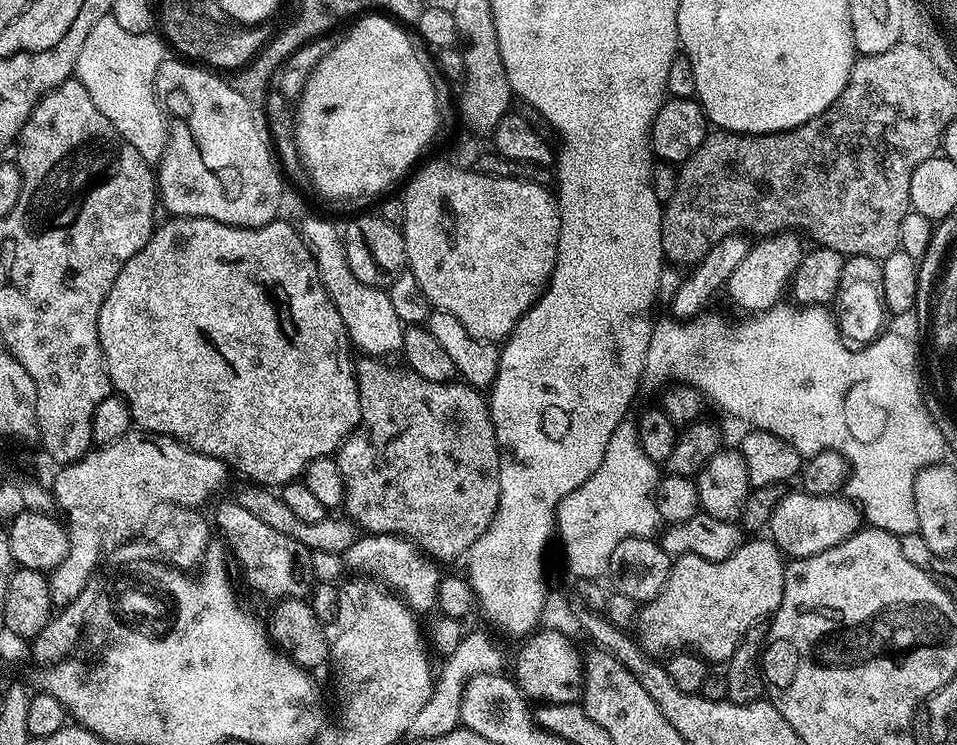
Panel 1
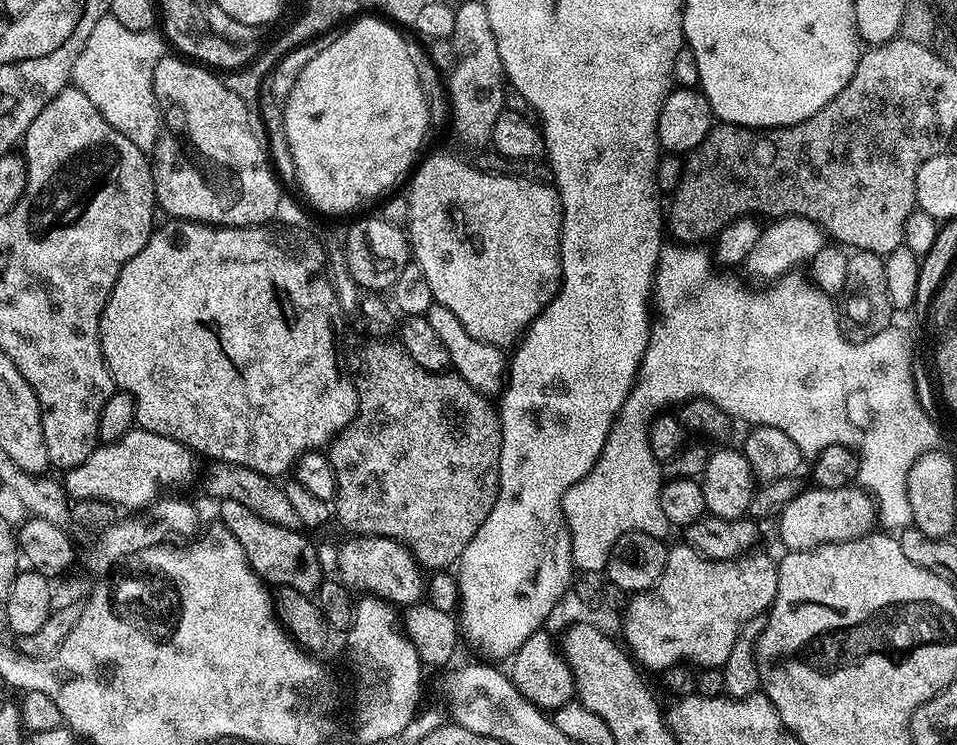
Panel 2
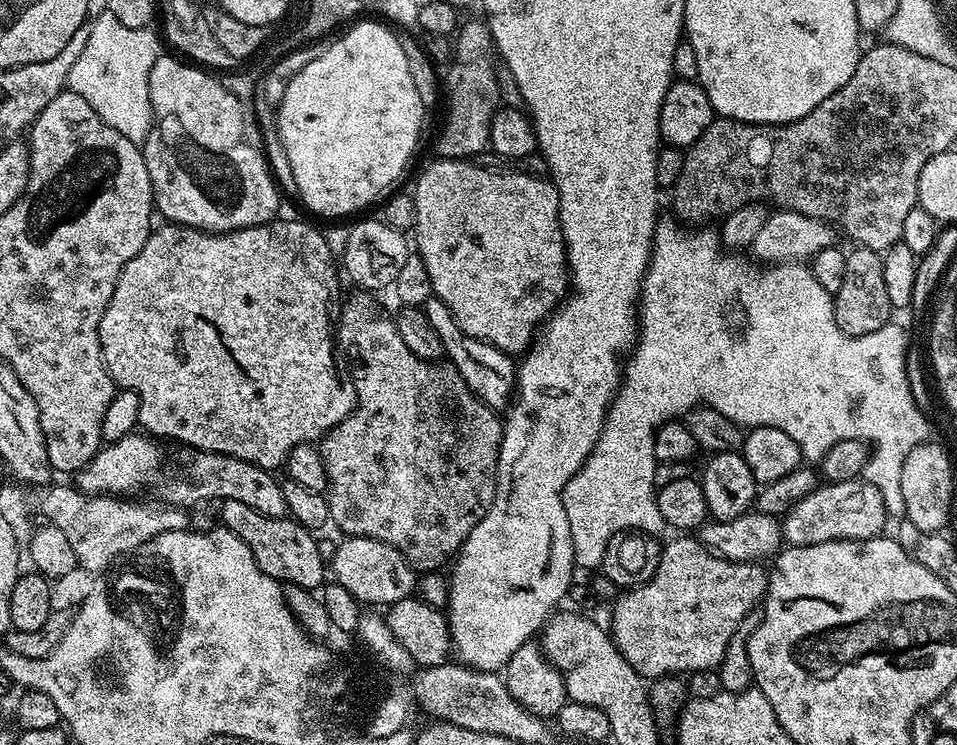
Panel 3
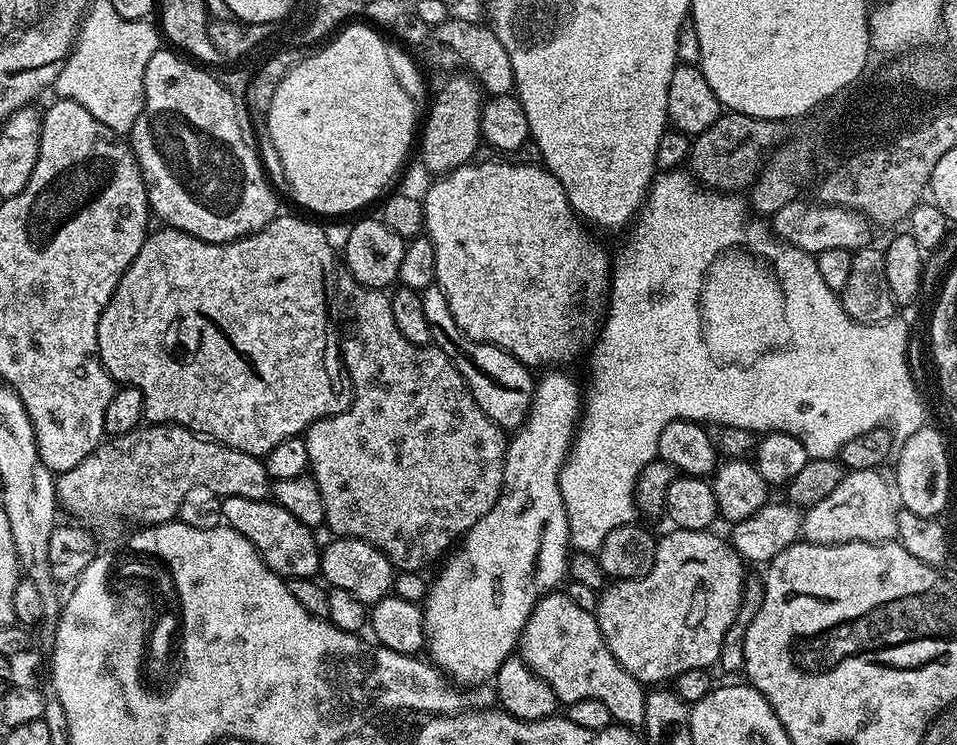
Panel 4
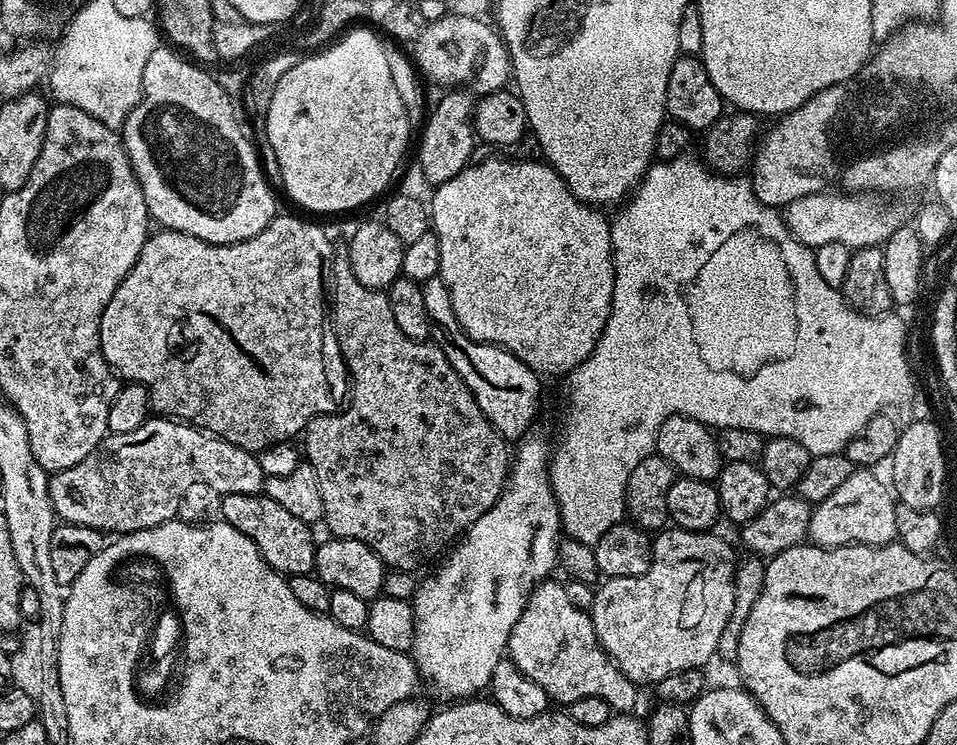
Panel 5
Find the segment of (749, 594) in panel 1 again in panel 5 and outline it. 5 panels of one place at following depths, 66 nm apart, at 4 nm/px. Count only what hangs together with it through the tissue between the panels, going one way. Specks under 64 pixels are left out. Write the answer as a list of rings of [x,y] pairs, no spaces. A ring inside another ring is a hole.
[[[675,526],[665,527],[663,530],[655,533],[652,541],[652,561],[650,562],[650,570],[646,570],[646,574],[642,574],[638,578],[610,576],[603,581],[604,585],[601,583],[595,589],[595,596],[590,611],[594,634],[598,638],[600,645],[608,652],[609,658],[616,663],[618,670],[622,670],[622,674],[626,674],[626,678],[630,678],[633,684],[637,686],[643,686],[643,684],[655,686],[662,678],[666,678],[675,672],[690,670],[691,668],[703,669],[705,667],[704,663],[716,656],[718,638],[722,638],[722,630],[726,630],[726,622],[730,622],[730,610],[734,610],[734,578],[732,573],[738,556],[737,553],[732,553],[731,546],[722,537],[712,535],[716,534],[713,534],[711,531],[688,532],[685,528]]]

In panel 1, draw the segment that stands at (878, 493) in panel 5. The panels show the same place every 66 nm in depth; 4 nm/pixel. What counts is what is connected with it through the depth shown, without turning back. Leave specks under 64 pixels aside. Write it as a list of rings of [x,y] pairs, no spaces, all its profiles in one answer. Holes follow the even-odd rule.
[[[803,490],[795,491],[789,491],[780,499],[767,526],[772,543],[785,557],[801,560],[807,556],[822,554],[822,550],[830,550],[843,540],[848,540],[861,527],[857,509],[847,499],[840,500],[844,498],[839,495],[811,496]]]

